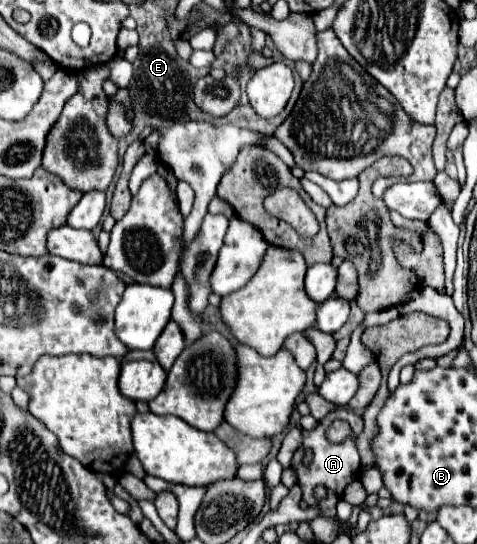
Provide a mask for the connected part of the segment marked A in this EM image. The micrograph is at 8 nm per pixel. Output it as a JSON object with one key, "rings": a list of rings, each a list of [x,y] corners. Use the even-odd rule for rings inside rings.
{"rings":[[[340,408],[340,410],[336,410],[336,412],[332,412],[332,414],[328,414],[314,430],[310,430],[310,432],[304,432],[304,444],[302,444],[302,448],[294,454],[294,458],[292,458],[292,468],[296,470],[296,474],[298,474],[298,484],[300,484],[300,488],[302,488],[302,498],[308,502],[308,506],[318,506],[318,504],[322,504],[318,498],[314,498],[314,488],[316,486],[324,486],[326,490],[328,490],[328,494],[326,494],[326,498],[324,498],[324,516],[336,516],[336,502],[342,498],[342,492],[344,492],[344,488],[354,480],[354,476],[358,478],[358,474],[360,474],[360,456],[358,456],[358,450],[356,450],[356,444],[354,444],[354,438],[350,438],[350,440],[346,440],[346,442],[342,442],[342,444],[332,444],[330,440],[326,440],[326,430],[330,428],[330,424],[336,420],[336,418],[340,418],[340,420],[346,420],[350,426],[352,426],[352,432],[354,432],[354,436],[358,436],[360,434],[360,430],[364,428],[364,422],[362,422],[362,416],[358,416],[356,412],[352,412],[350,408]],[[306,450],[312,450],[312,462],[306,466],[304,464],[304,452]]]}

